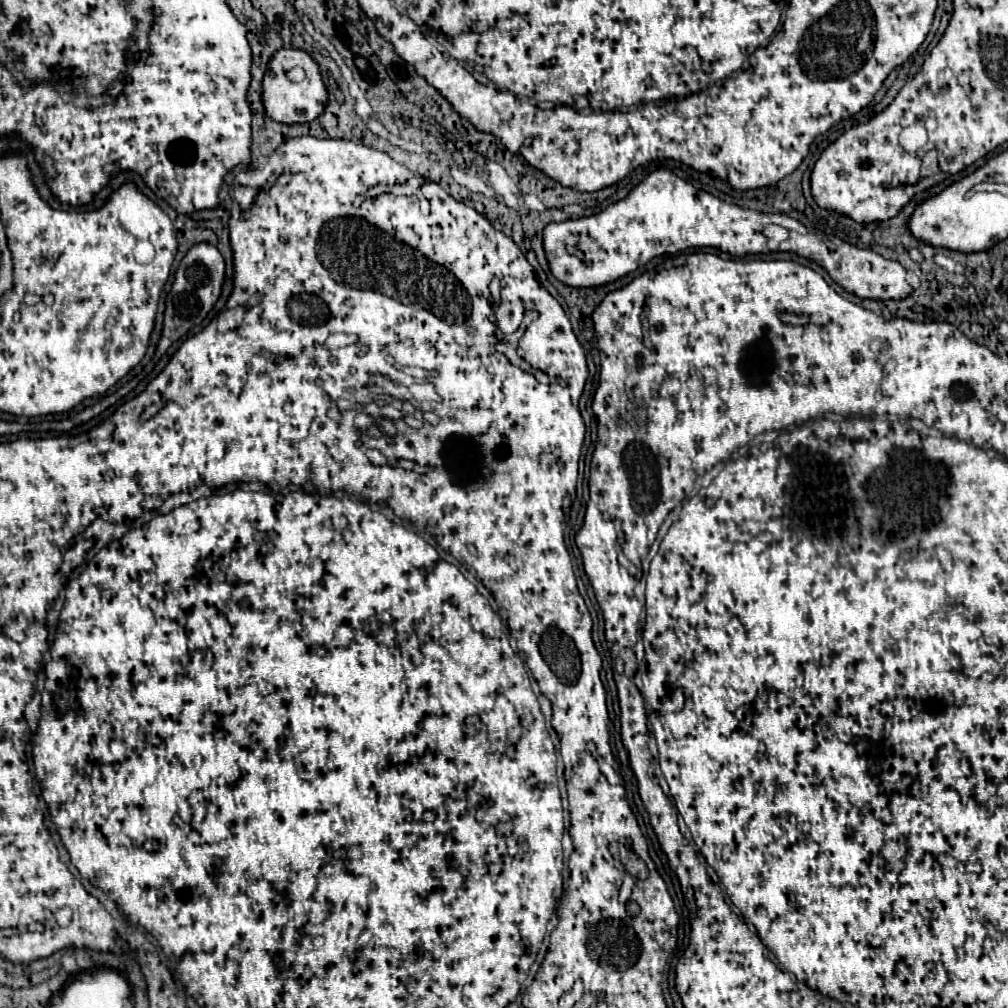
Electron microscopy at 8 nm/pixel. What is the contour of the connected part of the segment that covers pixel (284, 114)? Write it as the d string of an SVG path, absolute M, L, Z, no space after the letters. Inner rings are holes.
M294 48L276 50L268 62L268 70L262 80L262 106L266 110L266 116L282 124L302 124L302 122L312 122L316 116L320 116L326 104L328 104L328 92L326 92L326 86L322 82L316 62L304 50L294 50ZM294 66L304 68L306 78L302 82L286 80L284 76L286 70Z

